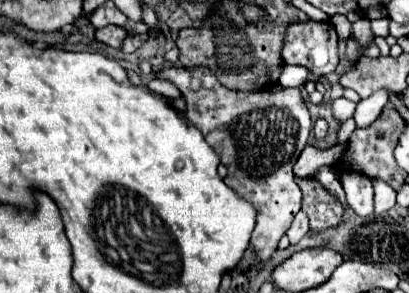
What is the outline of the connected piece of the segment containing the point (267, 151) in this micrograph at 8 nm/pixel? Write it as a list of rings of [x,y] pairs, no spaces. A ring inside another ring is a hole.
[[[203,67],[193,71],[163,69],[159,79],[167,79],[179,87],[187,101],[187,119],[219,153],[221,163],[229,167],[225,183],[257,209],[259,215],[251,245],[259,259],[269,259],[301,209],[301,189],[297,187],[291,169],[307,145],[311,119],[299,89],[231,93],[231,89],[219,85],[217,77]],[[193,77],[199,77],[199,83],[191,83]]]

